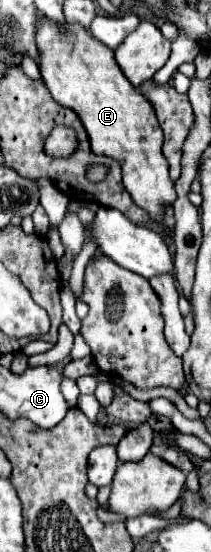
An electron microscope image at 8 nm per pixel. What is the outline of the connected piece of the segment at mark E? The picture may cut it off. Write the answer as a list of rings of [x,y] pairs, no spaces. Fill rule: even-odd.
[[[42,16],[36,24],[36,48],[40,76],[52,98],[80,116],[92,152],[118,160],[124,186],[134,202],[156,222],[162,222],[164,204],[176,200],[176,190],[168,176],[168,162],[162,154],[162,128],[152,104],[122,74],[114,52],[88,30],[82,30],[82,26],[66,24],[66,30],[62,30],[62,26],[54,26],[54,22]]]

